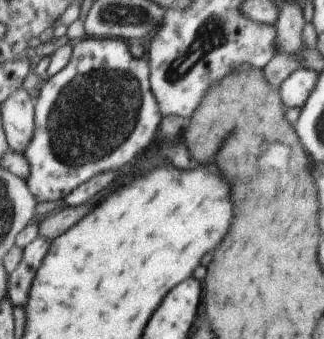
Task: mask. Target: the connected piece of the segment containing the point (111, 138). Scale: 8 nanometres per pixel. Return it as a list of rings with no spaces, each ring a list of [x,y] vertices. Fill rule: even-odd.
[[[89,36],[74,47],[69,64],[48,78],[37,99],[38,129],[26,153],[31,163],[31,177],[26,180],[39,201],[66,200],[75,189],[99,173],[123,169],[153,143],[162,111],[159,111],[158,100],[149,89],[149,68],[145,56],[135,59],[123,39]]]

